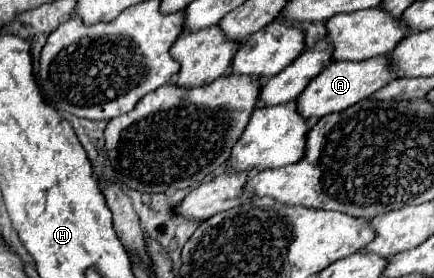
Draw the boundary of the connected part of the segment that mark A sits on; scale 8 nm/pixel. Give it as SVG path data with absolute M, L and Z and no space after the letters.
M376 56L376 58L368 58L360 62L346 62L346 60L332 62L298 96L298 112L304 118L322 118L326 114L340 112L360 100L366 100L370 94L374 94L376 90L380 90L394 78L396 78L396 72L388 64L386 56Z

